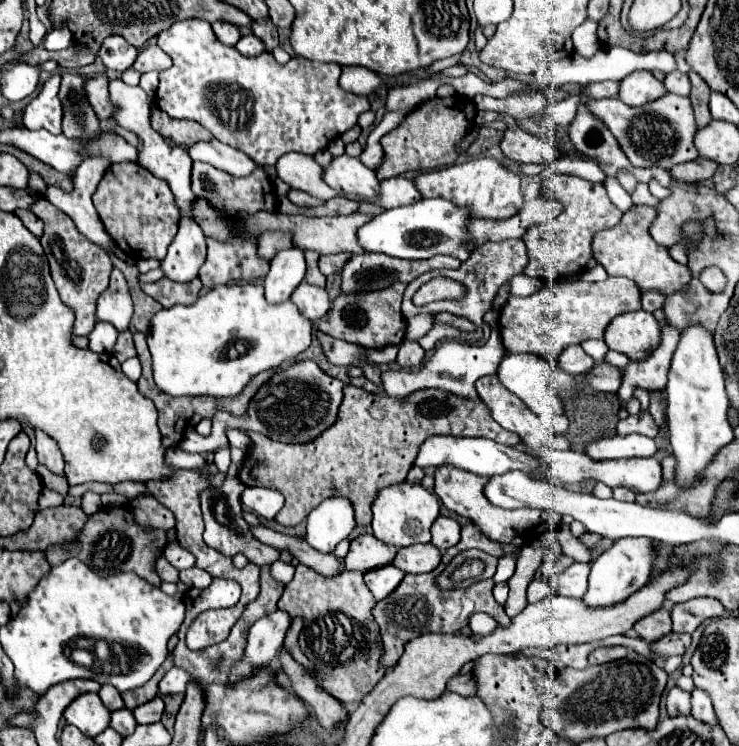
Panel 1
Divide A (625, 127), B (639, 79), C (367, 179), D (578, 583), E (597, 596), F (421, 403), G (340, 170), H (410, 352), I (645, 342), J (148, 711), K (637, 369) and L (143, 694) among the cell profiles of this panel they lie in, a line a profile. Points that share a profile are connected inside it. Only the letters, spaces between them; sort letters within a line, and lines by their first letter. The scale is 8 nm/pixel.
A
B
C G
D
E
F
H
I
J
K
L

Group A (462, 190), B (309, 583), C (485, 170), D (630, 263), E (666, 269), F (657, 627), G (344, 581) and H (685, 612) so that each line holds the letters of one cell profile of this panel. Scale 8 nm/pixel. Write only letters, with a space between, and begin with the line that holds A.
A C
B G
D E
F
H

